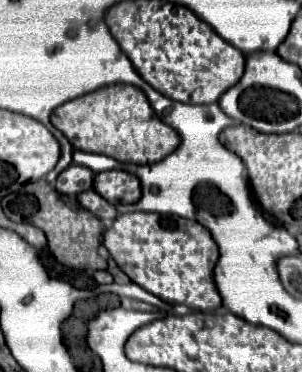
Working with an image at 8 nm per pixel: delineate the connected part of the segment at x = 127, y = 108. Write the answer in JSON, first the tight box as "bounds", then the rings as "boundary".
{"bounds":[51,84,179,164],"boundary":[[[111,84],[61,104],[53,110],[51,124],[61,130],[77,150],[105,154],[119,162],[155,164],[169,156],[179,144],[177,132],[163,124],[155,116],[147,96],[129,84]]]}

